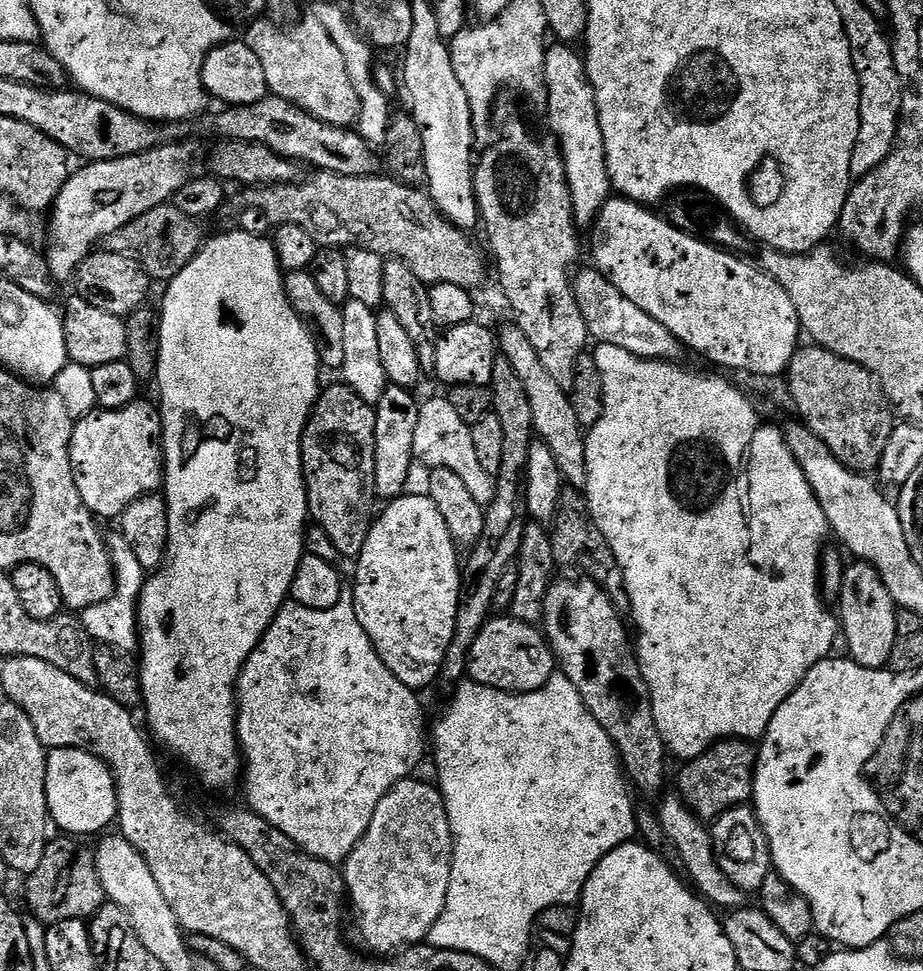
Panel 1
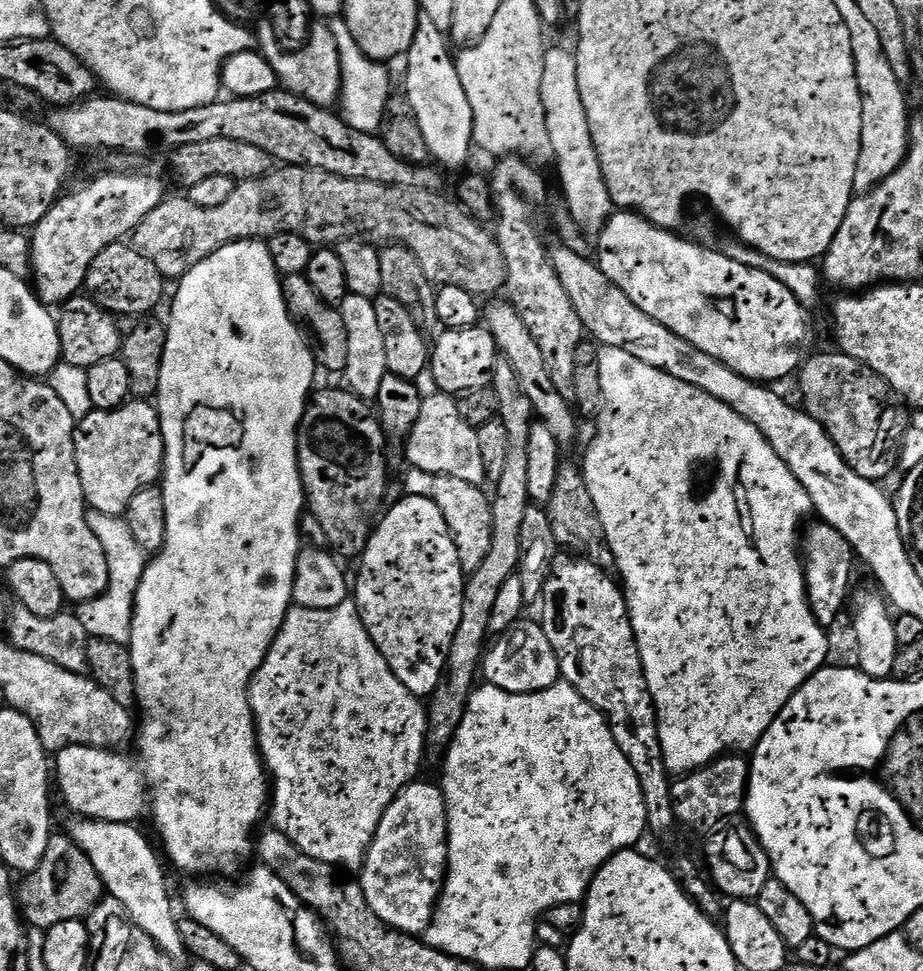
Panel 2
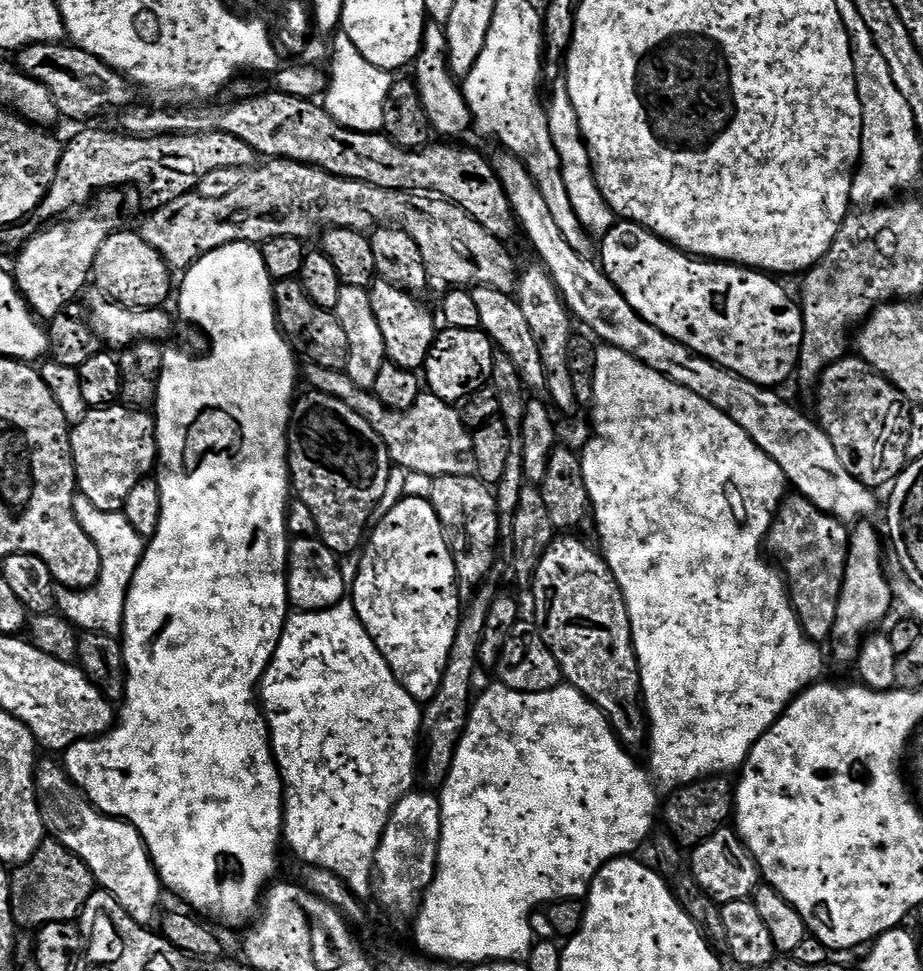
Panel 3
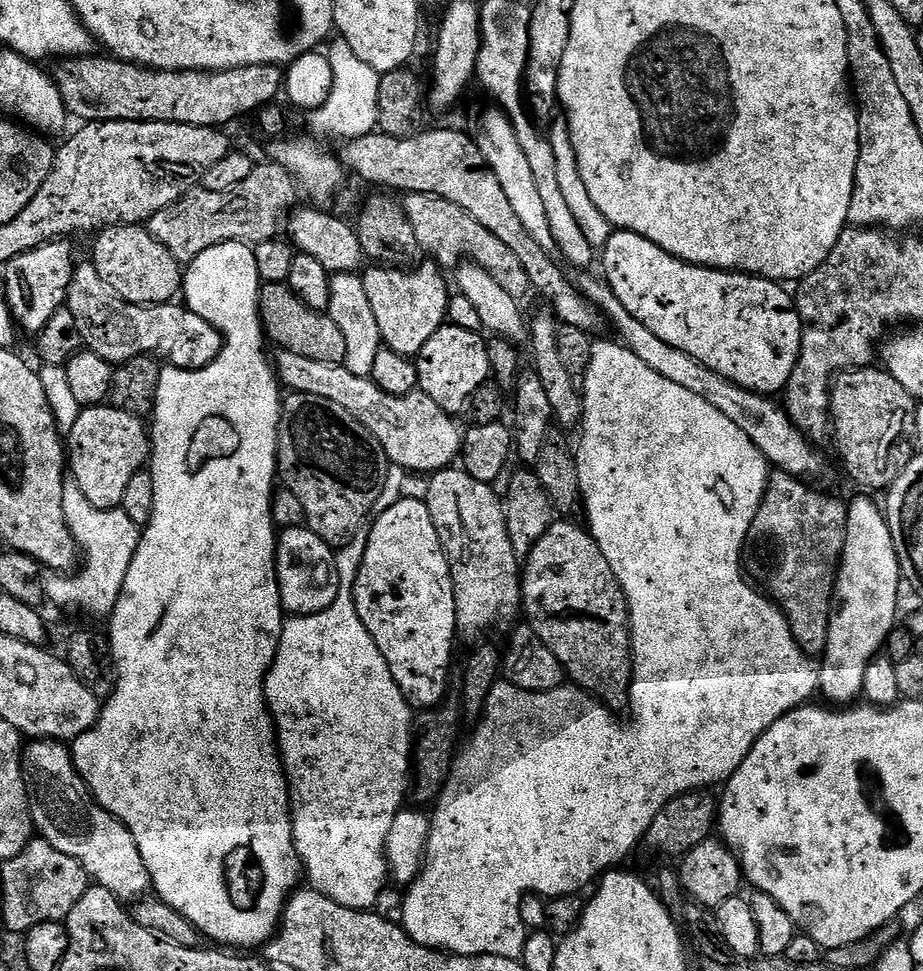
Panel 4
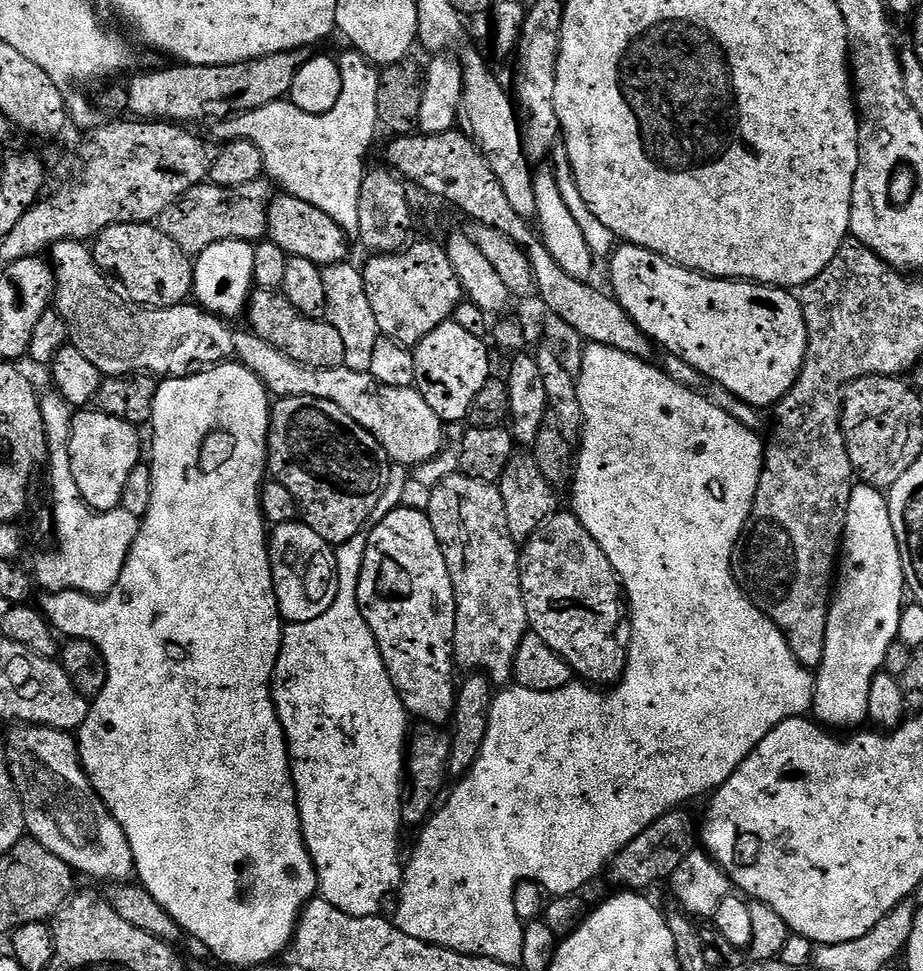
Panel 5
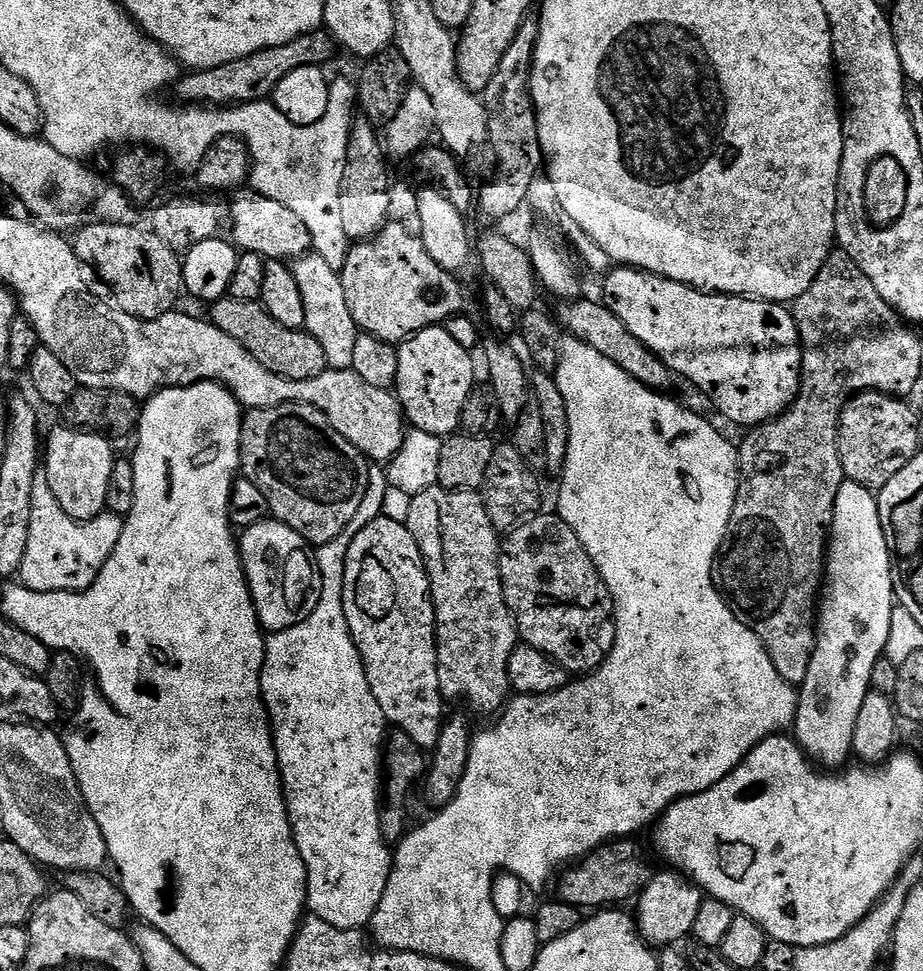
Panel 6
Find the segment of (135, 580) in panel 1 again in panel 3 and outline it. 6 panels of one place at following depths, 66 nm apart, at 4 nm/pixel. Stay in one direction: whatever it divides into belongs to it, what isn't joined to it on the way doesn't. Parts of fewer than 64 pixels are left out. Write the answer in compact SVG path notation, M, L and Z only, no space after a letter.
M79 494L74 498L72 505L82 530L98 548L100 573L91 588L77 590L61 587L56 594L56 608L59 615L70 621L73 628L80 632L104 632L107 636L119 637L124 624L128 587L140 565L140 559L144 556L145 537L140 536L134 526L130 526L123 512L98 510L98 506L90 502L90 498Z

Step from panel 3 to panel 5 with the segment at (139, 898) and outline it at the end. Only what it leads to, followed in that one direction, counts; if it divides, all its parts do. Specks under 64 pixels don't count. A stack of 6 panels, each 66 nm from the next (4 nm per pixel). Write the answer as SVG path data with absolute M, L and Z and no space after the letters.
M20 726L6 741L8 769L24 807L24 826L43 851L54 854L81 877L124 882L133 875L130 842L124 828L100 801L80 765L78 740L71 732L43 726Z

